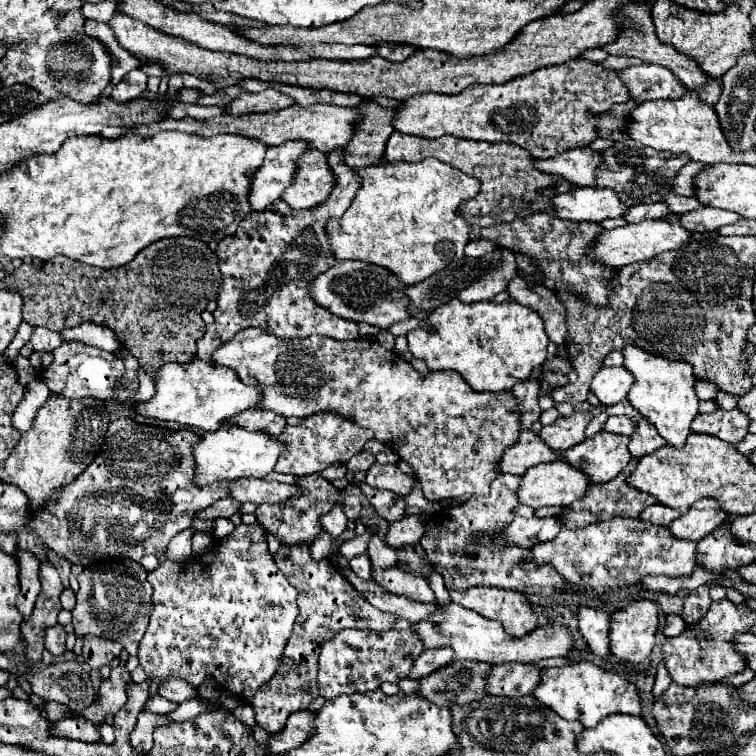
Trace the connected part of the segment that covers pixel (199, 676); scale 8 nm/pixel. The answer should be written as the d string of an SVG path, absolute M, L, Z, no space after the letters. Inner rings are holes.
M239 525L235 531L203 553L183 563L163 561L149 573L153 585L153 613L149 627L139 645L139 665L155 679L169 677L185 679L199 687L205 677L213 677L221 691L229 691L241 701L251 703L253 693L273 677L281 661L281 653L293 623L299 615L297 591L277 569L271 553L267 551L267 539L259 525Z

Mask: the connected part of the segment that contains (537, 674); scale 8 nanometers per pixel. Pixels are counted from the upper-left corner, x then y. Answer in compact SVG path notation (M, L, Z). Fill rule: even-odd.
M501 663L491 669L485 691L507 697L531 695L541 683L541 673L543 669L535 663Z

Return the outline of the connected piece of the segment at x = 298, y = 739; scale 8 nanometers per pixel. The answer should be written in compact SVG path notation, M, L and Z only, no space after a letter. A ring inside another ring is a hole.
M301 709L297 713L291 713L285 729L281 733L271 735L271 741L269 741L271 755L287 753L287 751L295 749L297 745L303 745L303 741L307 741L313 735L313 729L315 729L313 721L315 721L313 711Z

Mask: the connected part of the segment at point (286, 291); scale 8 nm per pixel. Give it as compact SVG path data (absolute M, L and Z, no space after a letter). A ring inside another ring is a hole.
M343 147L333 149L327 157L329 165L333 165L333 173L337 173L337 189L333 189L325 205L297 211L277 199L267 209L253 211L245 217L237 233L219 243L215 253L223 273L223 289L217 299L217 309L213 311L215 323L207 325L205 337L197 341L197 357L201 361L211 363L213 353L247 327L257 327L277 337L323 335L339 341L359 337L357 323L337 317L329 309L317 305L311 297L315 277L337 263L325 225L329 219L341 217L349 209L357 189L361 187L361 175L353 167L345 165Z

